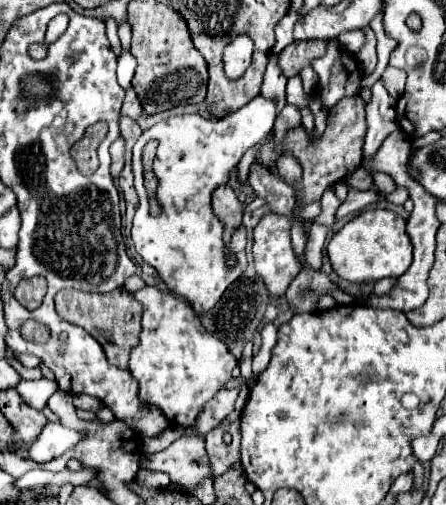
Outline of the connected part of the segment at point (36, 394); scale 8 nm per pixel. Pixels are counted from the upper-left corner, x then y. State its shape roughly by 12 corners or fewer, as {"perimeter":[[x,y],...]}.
{"perimeter":[[49,379],[27,381],[17,385],[21,397],[35,409],[57,391]]}

